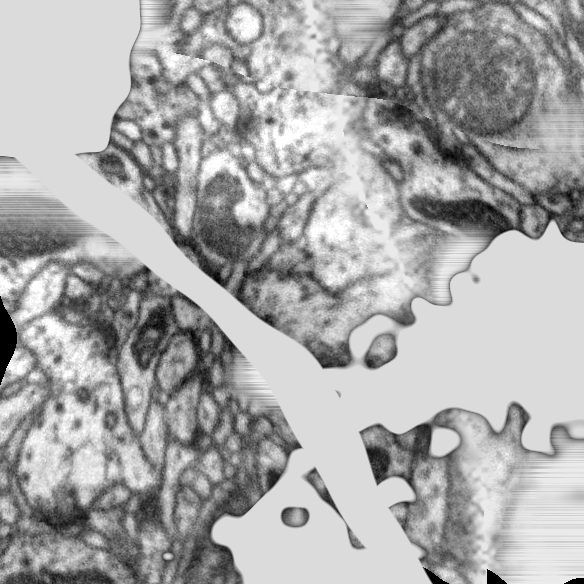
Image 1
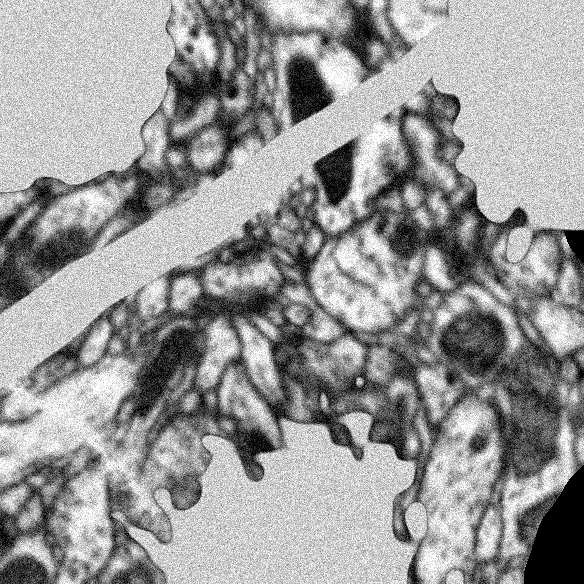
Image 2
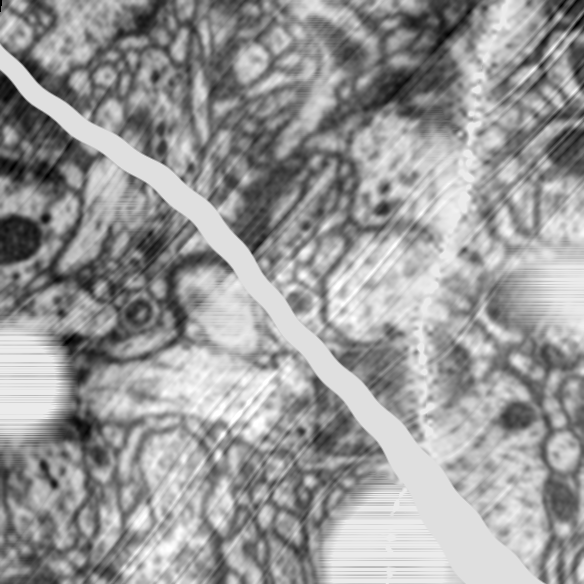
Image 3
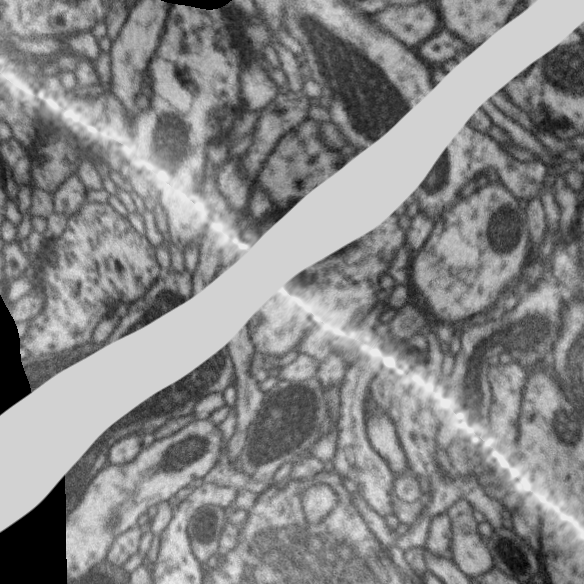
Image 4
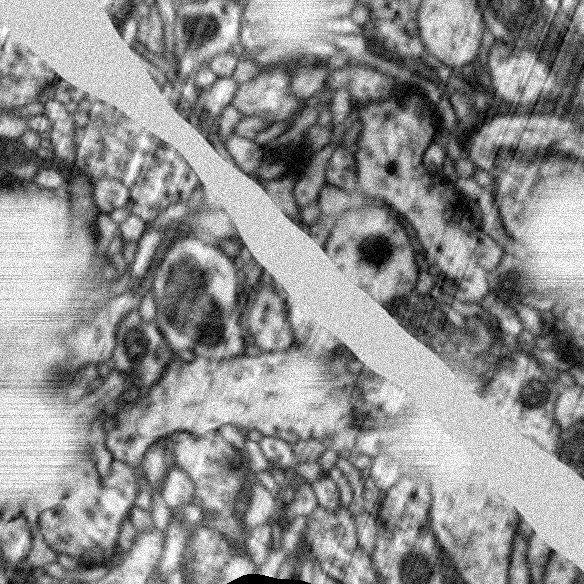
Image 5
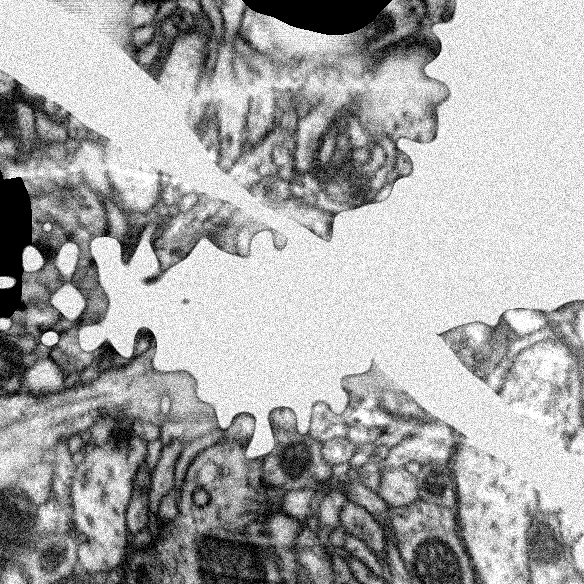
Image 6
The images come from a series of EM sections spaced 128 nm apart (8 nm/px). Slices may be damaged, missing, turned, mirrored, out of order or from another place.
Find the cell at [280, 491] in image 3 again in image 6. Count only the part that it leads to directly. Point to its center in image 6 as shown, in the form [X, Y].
[356, 491]

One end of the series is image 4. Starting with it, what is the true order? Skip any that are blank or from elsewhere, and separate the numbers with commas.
4, 2, 6, 3, 5, 1

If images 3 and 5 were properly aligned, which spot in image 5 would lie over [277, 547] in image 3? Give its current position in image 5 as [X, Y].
[330, 531]

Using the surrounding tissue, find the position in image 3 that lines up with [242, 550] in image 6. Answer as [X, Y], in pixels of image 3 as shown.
[208, 544]

